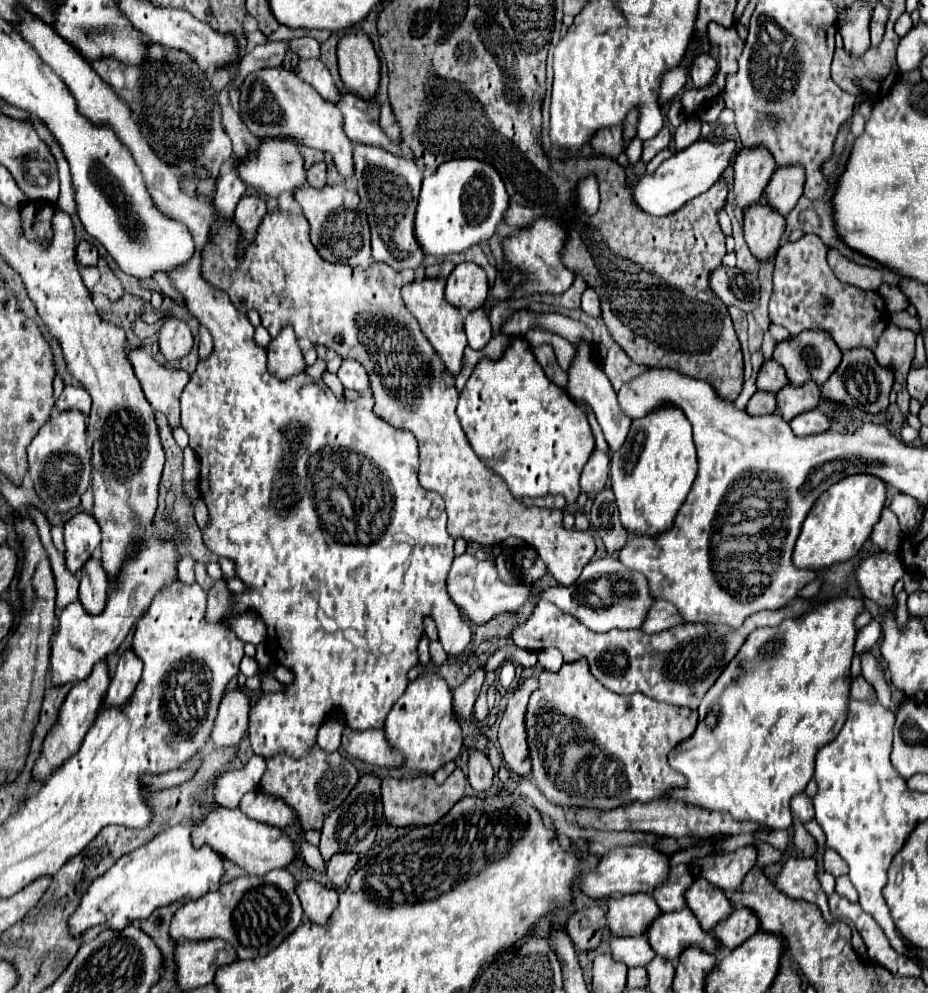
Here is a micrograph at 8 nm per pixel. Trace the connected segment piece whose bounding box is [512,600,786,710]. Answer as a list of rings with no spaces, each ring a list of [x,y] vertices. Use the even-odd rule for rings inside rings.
[[[542,600],[524,624],[516,624],[512,640],[518,648],[532,652],[554,646],[562,652],[566,662],[586,658],[594,678],[616,694],[640,692],[658,702],[696,710],[724,666],[736,656],[748,634],[756,628],[778,626],[782,620],[786,620],[786,606],[780,610],[756,612],[746,618],[740,628],[722,624],[686,624],[678,626],[678,630],[666,630],[652,636],[642,630],[610,630],[606,634],[598,634],[582,626],[582,622],[574,616],[556,608],[552,602]]]

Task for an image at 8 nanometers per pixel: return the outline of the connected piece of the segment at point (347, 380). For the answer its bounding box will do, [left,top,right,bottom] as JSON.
[338,360,368,392]

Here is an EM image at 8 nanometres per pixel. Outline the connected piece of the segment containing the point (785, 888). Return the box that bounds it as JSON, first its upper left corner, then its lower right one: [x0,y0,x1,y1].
[776,858,836,924]

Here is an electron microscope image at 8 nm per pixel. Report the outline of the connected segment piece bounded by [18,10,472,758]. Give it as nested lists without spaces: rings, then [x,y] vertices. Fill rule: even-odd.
[[[20,10],[18,30],[36,48],[36,52],[40,54],[40,58],[66,82],[68,90],[76,98],[78,110],[82,114],[86,114],[86,118],[94,120],[96,124],[110,124],[110,128],[116,132],[116,136],[120,136],[120,140],[130,148],[136,164],[140,166],[140,170],[144,174],[144,180],[146,180],[146,186],[150,190],[150,196],[152,196],[154,204],[168,218],[182,220],[192,230],[192,236],[194,236],[194,244],[196,244],[194,258],[182,270],[174,270],[170,274],[170,280],[172,280],[174,288],[186,298],[190,314],[202,326],[206,326],[208,332],[214,338],[214,352],[212,352],[212,356],[206,362],[198,364],[196,372],[192,374],[190,382],[186,384],[186,390],[182,392],[182,416],[180,416],[180,426],[186,430],[186,434],[189,436],[189,446],[202,460],[200,496],[202,496],[204,504],[208,506],[208,516],[210,516],[208,528],[202,530],[202,540],[204,540],[204,544],[208,546],[210,552],[214,552],[218,556],[230,558],[234,562],[234,566],[236,566],[236,578],[240,578],[248,586],[246,592],[232,596],[232,614],[242,614],[246,610],[254,610],[264,620],[264,624],[268,628],[268,646],[272,650],[274,658],[278,660],[280,666],[286,666],[288,670],[294,672],[294,682],[292,684],[288,684],[282,692],[262,694],[258,698],[258,702],[250,710],[250,716],[248,716],[248,738],[250,738],[250,746],[252,746],[254,754],[258,754],[262,758],[270,758],[272,754],[278,754],[278,752],[286,752],[286,754],[290,754],[294,758],[300,758],[300,756],[308,754],[310,748],[316,744],[316,732],[318,732],[320,724],[332,712],[340,712],[344,716],[346,726],[352,728],[352,730],[372,730],[372,728],[380,728],[382,730],[388,712],[392,710],[392,706],[396,704],[396,700],[404,694],[404,690],[408,686],[408,676],[406,676],[408,670],[418,664],[418,642],[422,638],[422,620],[424,620],[424,616],[430,616],[432,620],[436,620],[436,626],[438,626],[438,632],[440,632],[440,642],[444,644],[444,650],[446,650],[448,656],[458,656],[470,644],[470,640],[472,640],[470,626],[468,626],[466,618],[462,618],[460,610],[454,606],[454,602],[450,602],[450,596],[448,596],[448,590],[446,590],[446,578],[448,578],[448,572],[450,572],[450,566],[452,566],[452,560],[454,560],[454,552],[452,552],[454,540],[446,532],[446,510],[444,510],[442,496],[434,494],[434,492],[428,492],[428,490],[422,490],[422,486],[418,482],[418,442],[416,442],[414,434],[410,434],[406,430],[400,430],[400,428],[394,428],[386,420],[378,418],[374,414],[374,410],[372,410],[374,398],[370,394],[362,394],[354,402],[340,402],[332,394],[332,390],[328,386],[324,388],[324,384],[320,380],[312,380],[306,374],[298,374],[298,376],[292,376],[288,380],[278,380],[276,376],[272,376],[266,370],[266,350],[254,344],[254,338],[252,338],[254,336],[254,326],[248,322],[246,314],[238,312],[232,306],[230,298],[226,298],[226,294],[222,294],[220,290],[214,290],[214,286],[206,284],[206,280],[200,274],[200,252],[204,250],[204,246],[206,246],[206,242],[210,238],[208,236],[210,234],[210,226],[216,220],[220,220],[220,222],[222,220],[230,220],[234,216],[234,208],[236,208],[238,200],[246,192],[246,184],[238,176],[238,172],[234,170],[234,166],[232,166],[230,172],[224,174],[224,180],[218,180],[216,194],[214,194],[212,202],[210,200],[198,200],[198,198],[184,196],[176,172],[170,170],[170,166],[166,162],[162,162],[154,154],[154,150],[150,150],[148,142],[144,140],[142,132],[138,130],[138,126],[136,126],[136,122],[134,122],[134,118],[130,114],[130,108],[114,94],[114,90],[106,82],[102,82],[102,78],[92,70],[92,66],[82,58],[82,54],[78,50],[74,50],[52,26],[44,24],[40,18],[34,18],[32,14],[26,14],[24,10]],[[360,464],[368,464],[370,470],[362,470]]]

